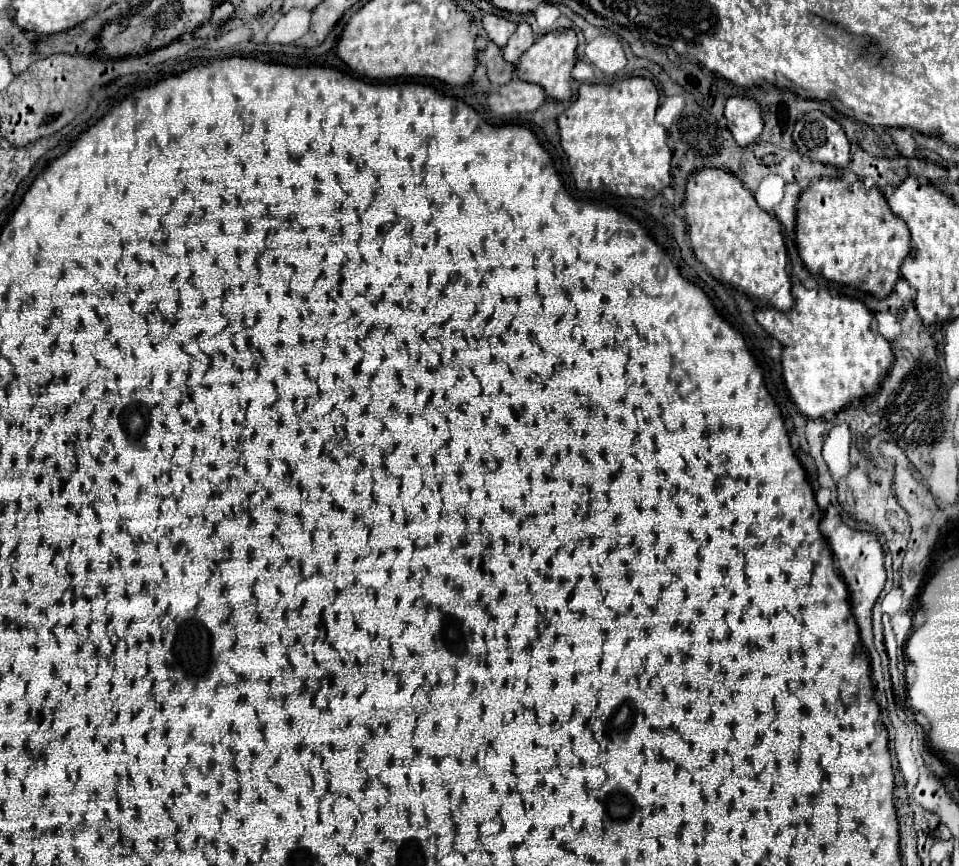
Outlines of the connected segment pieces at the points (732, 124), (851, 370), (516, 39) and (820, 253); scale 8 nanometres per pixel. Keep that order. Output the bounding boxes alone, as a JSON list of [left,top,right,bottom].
[[725,96,763,146],[757,282,893,420],[503,22,535,64],[797,178,911,298]]

